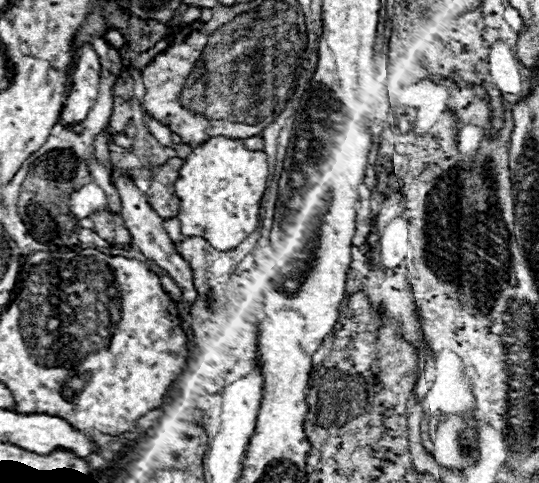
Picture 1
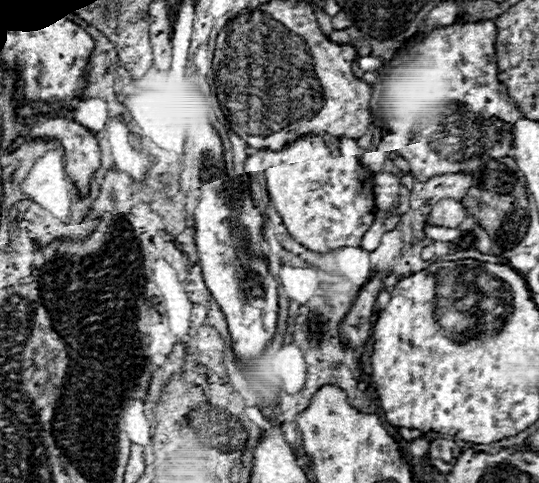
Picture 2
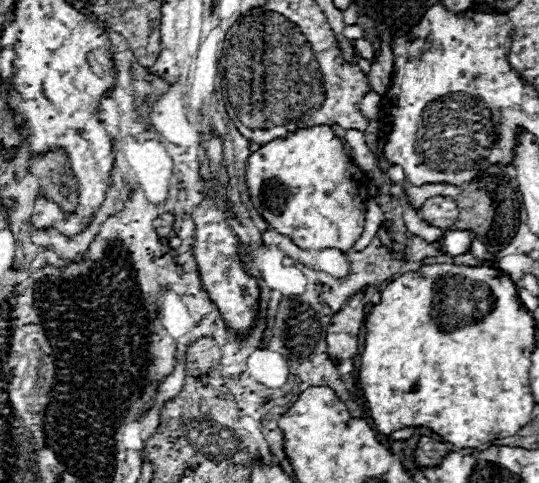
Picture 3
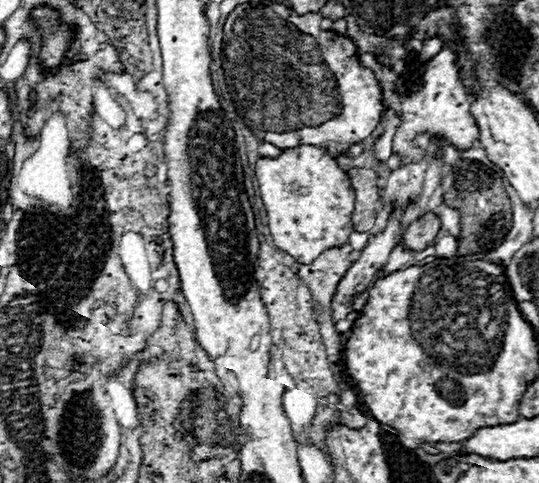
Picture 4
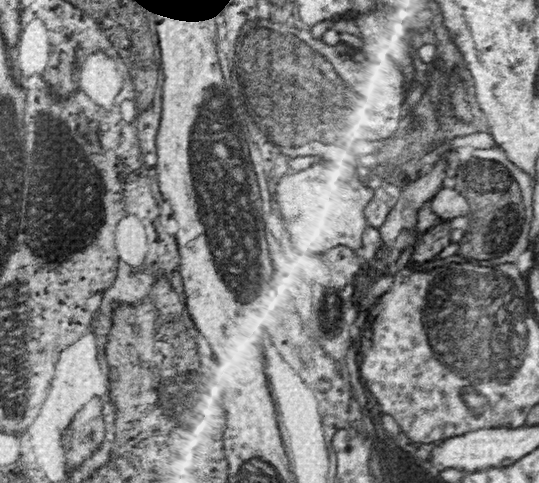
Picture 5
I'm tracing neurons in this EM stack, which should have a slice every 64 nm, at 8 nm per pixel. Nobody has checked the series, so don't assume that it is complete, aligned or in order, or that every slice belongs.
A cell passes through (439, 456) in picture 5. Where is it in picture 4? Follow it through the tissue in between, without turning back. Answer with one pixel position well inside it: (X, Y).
(536, 438)

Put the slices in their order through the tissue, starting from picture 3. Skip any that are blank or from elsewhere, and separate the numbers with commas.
3, 2, 4, 1, 5

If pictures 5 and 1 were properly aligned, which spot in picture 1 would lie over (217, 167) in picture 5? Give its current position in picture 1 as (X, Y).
(322, 147)

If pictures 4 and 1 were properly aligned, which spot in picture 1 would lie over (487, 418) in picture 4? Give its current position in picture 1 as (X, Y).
(44, 406)

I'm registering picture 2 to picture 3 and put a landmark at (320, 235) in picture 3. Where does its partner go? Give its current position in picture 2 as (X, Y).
(330, 232)

